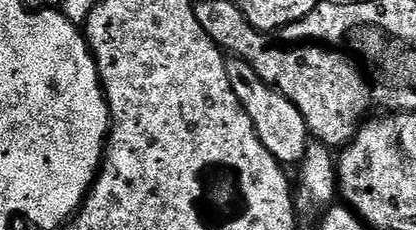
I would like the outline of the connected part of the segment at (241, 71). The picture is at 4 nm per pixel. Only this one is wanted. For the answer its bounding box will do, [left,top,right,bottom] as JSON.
[225,56,311,166]

